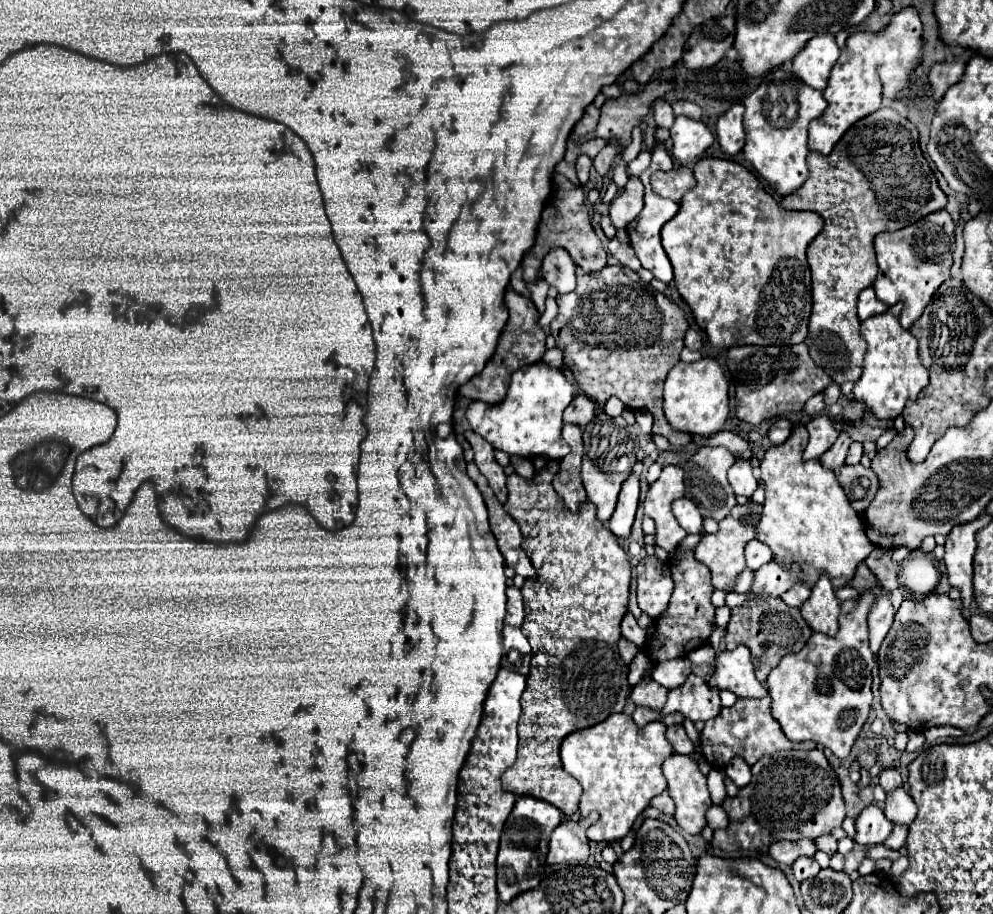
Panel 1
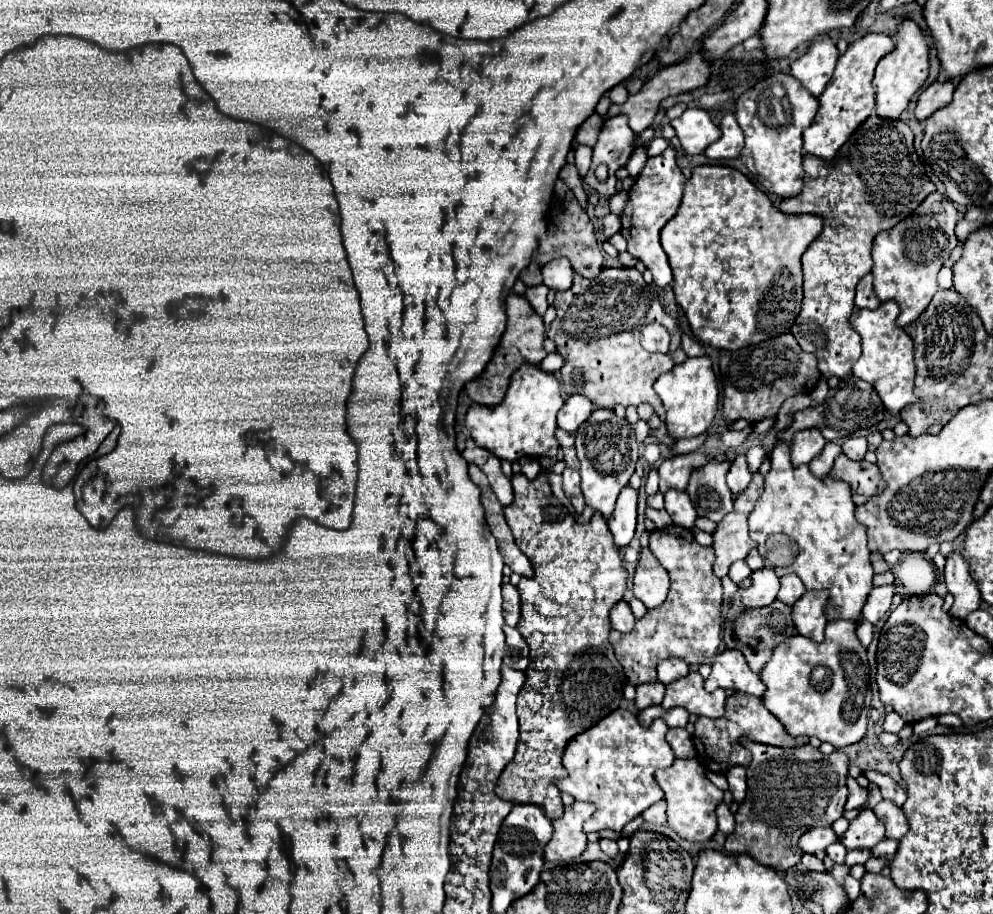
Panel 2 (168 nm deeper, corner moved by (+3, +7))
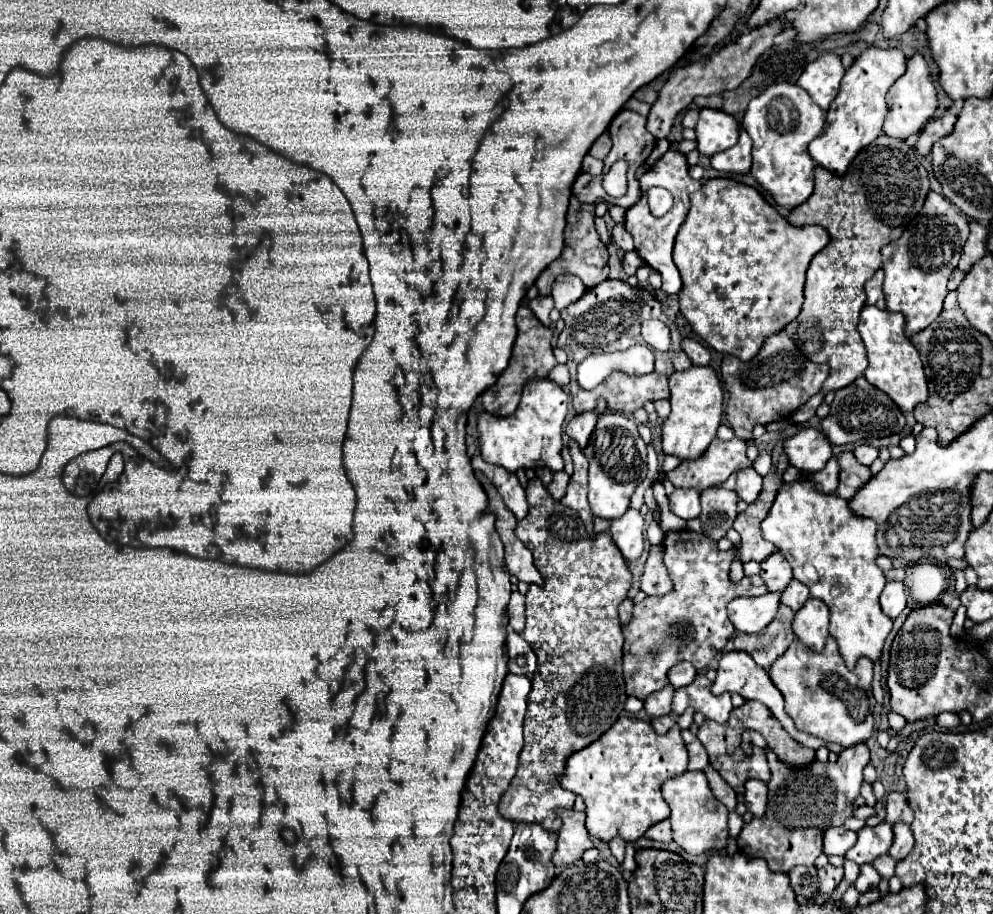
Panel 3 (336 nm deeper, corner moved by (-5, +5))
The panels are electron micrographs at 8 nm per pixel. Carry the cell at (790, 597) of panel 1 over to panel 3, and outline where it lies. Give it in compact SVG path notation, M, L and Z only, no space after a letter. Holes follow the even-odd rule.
M792 580L780 598L780 602L790 606L792 610L800 610L806 600L808 600L808 586L798 580Z

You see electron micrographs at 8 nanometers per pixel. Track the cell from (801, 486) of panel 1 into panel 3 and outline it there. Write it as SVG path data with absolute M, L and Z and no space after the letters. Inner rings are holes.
M802 476L800 482L782 486L768 518L762 522L762 536L786 556L794 570L794 578L802 584L808 584L810 596L824 600L830 608L830 636L838 642L846 666L852 670L860 658L878 662L882 656L886 636L892 630L892 620L882 612L878 604L878 596L886 584L886 578L874 562L878 556L876 522L856 516L848 508L848 502L842 500L838 494L822 494L814 490L810 480Z

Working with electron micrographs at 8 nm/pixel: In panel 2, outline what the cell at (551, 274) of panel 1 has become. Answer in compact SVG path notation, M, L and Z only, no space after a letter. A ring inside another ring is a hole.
M556 258L542 268L544 284L552 290L568 290L572 286L574 270L568 264L568 258Z

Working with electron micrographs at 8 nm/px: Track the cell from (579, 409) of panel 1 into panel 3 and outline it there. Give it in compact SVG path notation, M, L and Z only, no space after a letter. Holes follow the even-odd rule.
M594 410L594 412L584 412L584 414L574 416L574 418L566 424L566 434L570 436L570 440L578 442L580 448L586 448L588 438L590 438L590 434L592 434L596 422L598 422L598 414L600 414L598 410Z

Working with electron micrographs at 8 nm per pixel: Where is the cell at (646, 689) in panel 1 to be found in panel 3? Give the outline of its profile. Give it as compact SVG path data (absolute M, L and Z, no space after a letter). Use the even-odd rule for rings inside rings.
M668 684L666 688L662 688L660 692L656 694L650 694L644 702L644 710L648 714L648 718L658 718L658 716L664 716L664 714L670 714L670 704L672 704L672 694L674 694L674 688Z

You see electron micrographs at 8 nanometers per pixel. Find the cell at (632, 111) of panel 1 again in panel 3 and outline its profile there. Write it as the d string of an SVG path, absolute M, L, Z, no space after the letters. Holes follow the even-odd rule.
M784 16L774 18L774 20L766 22L764 26L752 28L748 34L742 34L736 42L724 46L722 50L714 52L706 62L698 60L684 68L674 68L670 72L668 82L662 86L658 100L652 104L652 110L648 116L648 130L652 132L652 136L656 136L658 140L666 138L672 128L674 118L682 110L688 110L696 96L710 96L710 94L722 94L726 90L736 90L752 74L760 54L774 44L774 36L780 34L784 28L786 28L786 18Z

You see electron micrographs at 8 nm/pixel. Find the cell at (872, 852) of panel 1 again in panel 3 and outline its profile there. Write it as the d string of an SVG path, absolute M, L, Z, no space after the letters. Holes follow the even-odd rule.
M863 864L860 866L860 876L858 876L854 888L856 888L860 894L864 894L864 892L876 888L878 882L880 882L880 874L874 870L874 866L872 866L872 864Z

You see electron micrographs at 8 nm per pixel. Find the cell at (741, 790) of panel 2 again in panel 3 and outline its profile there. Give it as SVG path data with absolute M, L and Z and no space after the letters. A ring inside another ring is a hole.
M748 780L746 782L746 792L744 792L744 804L754 816L764 816L766 814L766 804L768 804L768 788L760 780Z

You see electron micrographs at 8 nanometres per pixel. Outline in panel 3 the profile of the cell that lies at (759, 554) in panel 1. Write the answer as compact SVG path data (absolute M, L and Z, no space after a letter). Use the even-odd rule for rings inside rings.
M776 552L762 562L760 576L762 576L768 592L784 592L784 588L792 580L792 568L790 568L788 560L780 552Z

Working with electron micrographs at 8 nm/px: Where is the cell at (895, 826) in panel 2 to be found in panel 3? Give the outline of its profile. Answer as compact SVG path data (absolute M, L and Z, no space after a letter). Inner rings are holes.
M904 822L894 824L894 844L892 844L892 848L888 850L888 854L890 854L896 862L900 862L900 860L904 860L904 858L910 854L912 848L914 848L914 836L912 836L910 826L904 824Z

